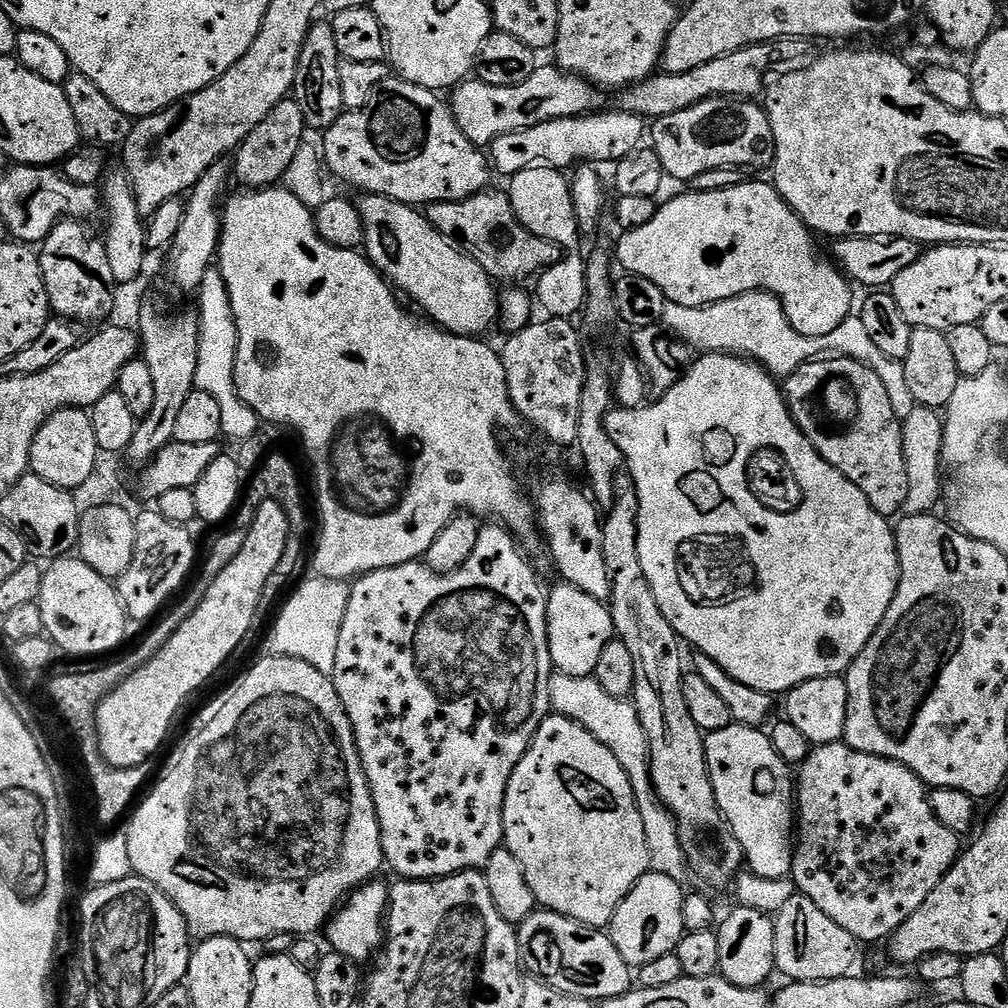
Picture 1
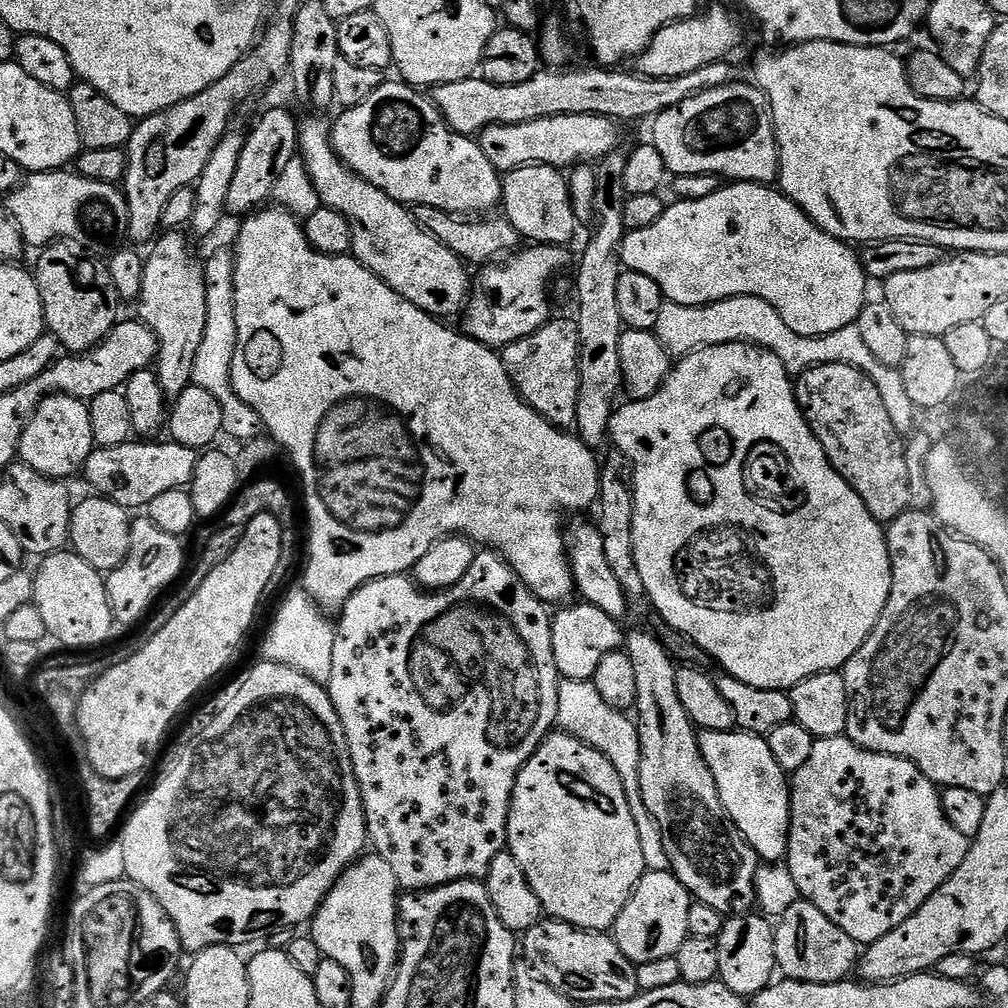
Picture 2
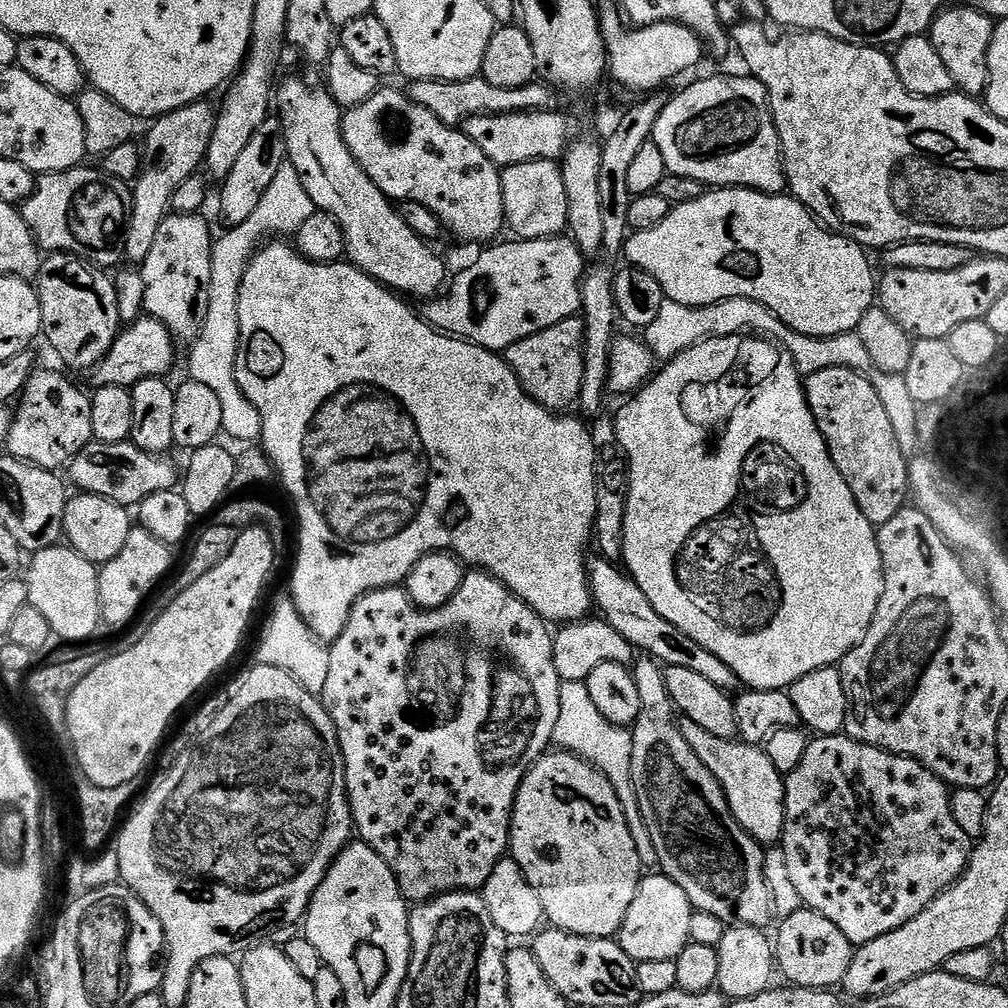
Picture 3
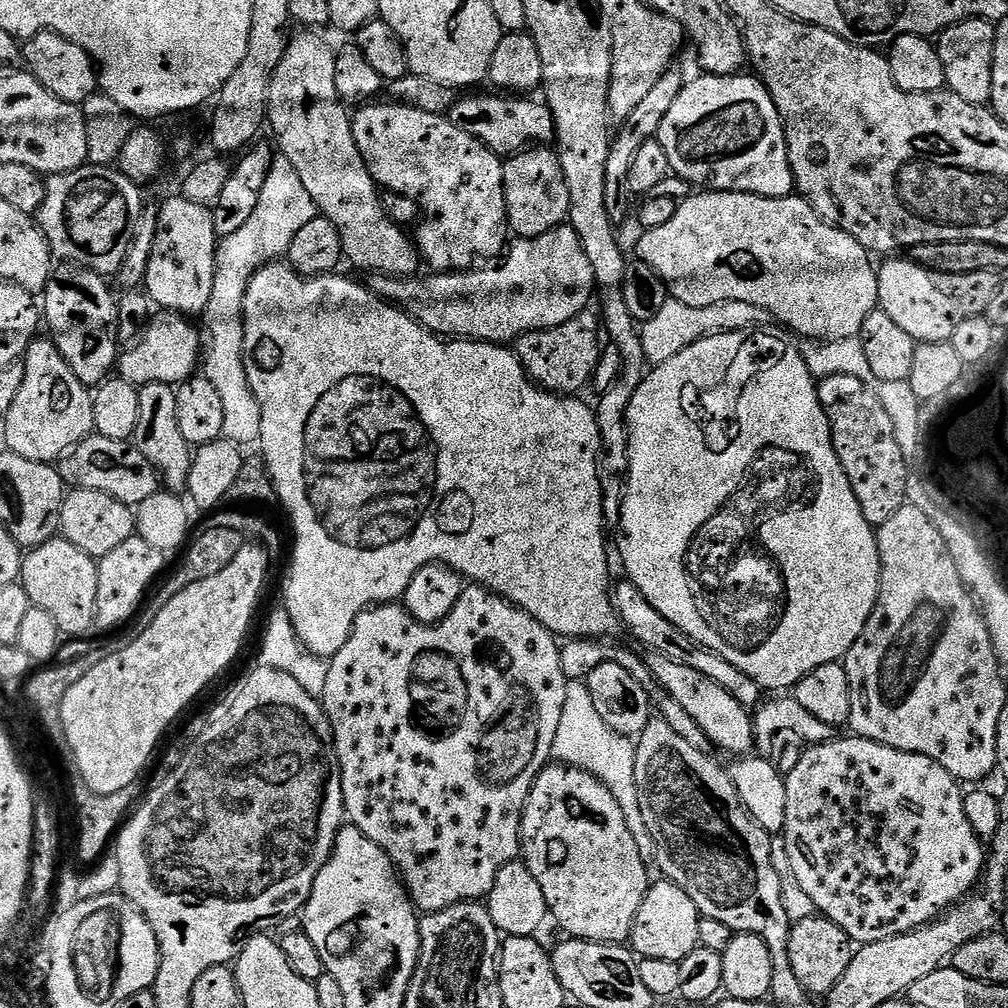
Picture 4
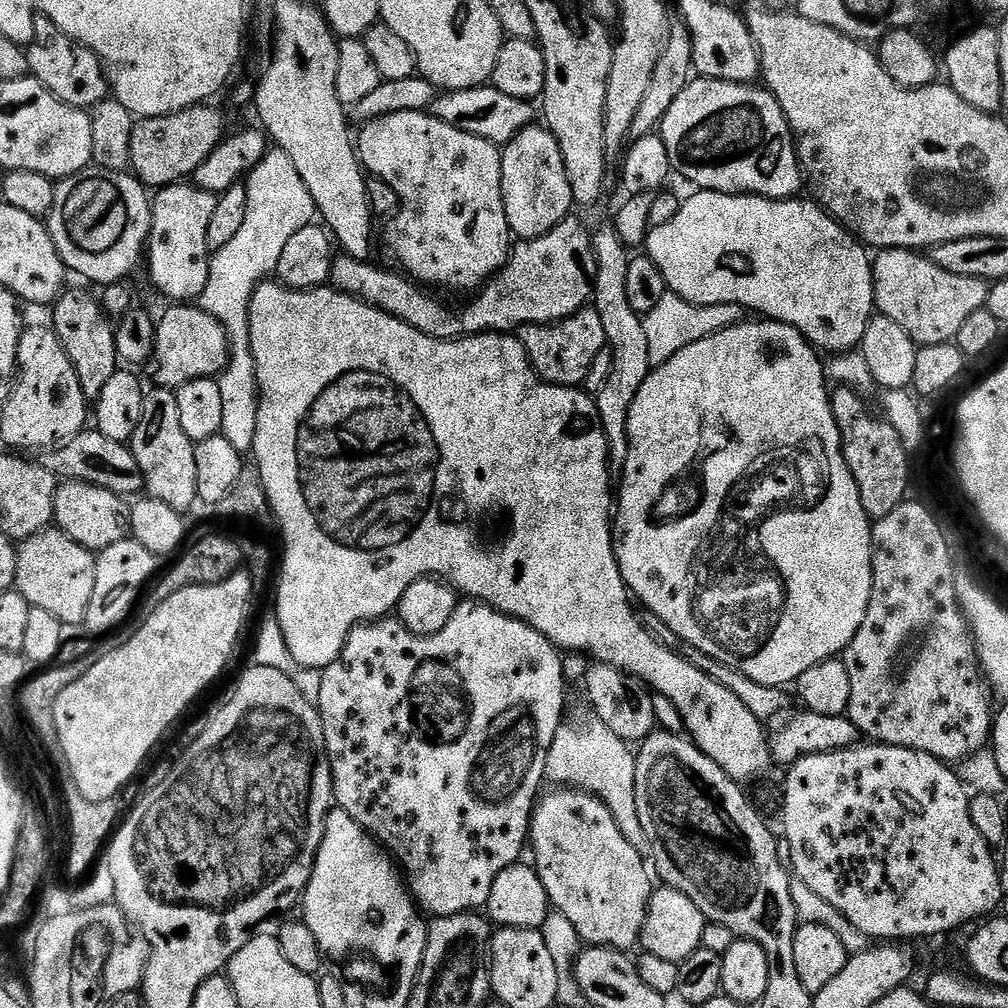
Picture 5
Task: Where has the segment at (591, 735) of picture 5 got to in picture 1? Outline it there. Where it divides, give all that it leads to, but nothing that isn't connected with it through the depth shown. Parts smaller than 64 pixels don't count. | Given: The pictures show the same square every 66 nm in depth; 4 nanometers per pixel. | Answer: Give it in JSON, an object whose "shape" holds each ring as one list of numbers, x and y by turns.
{"shape":[[556,672,550,678,550,694,552,695,552,712,558,716,568,716,578,721,583,728,590,730,618,762,622,762,622,770,630,778,630,786,634,786,634,798,638,802,638,814,642,814,642,826,646,829,646,846,650,850,651,871,661,872,678,881,685,879,686,861,684,851,678,838,676,819,668,809,660,803,652,788,652,772,648,769,648,739,646,730,642,730,642,722,636,713,636,705,619,696,606,694,602,686,591,675,567,676]]}

